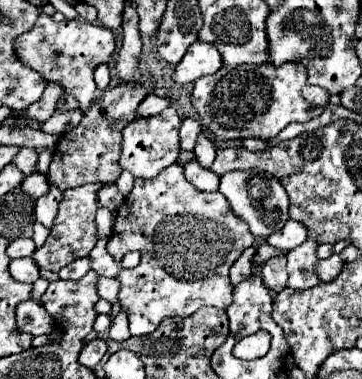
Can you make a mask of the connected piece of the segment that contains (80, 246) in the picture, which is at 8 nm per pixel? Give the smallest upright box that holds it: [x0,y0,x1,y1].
[33,183,103,273]

